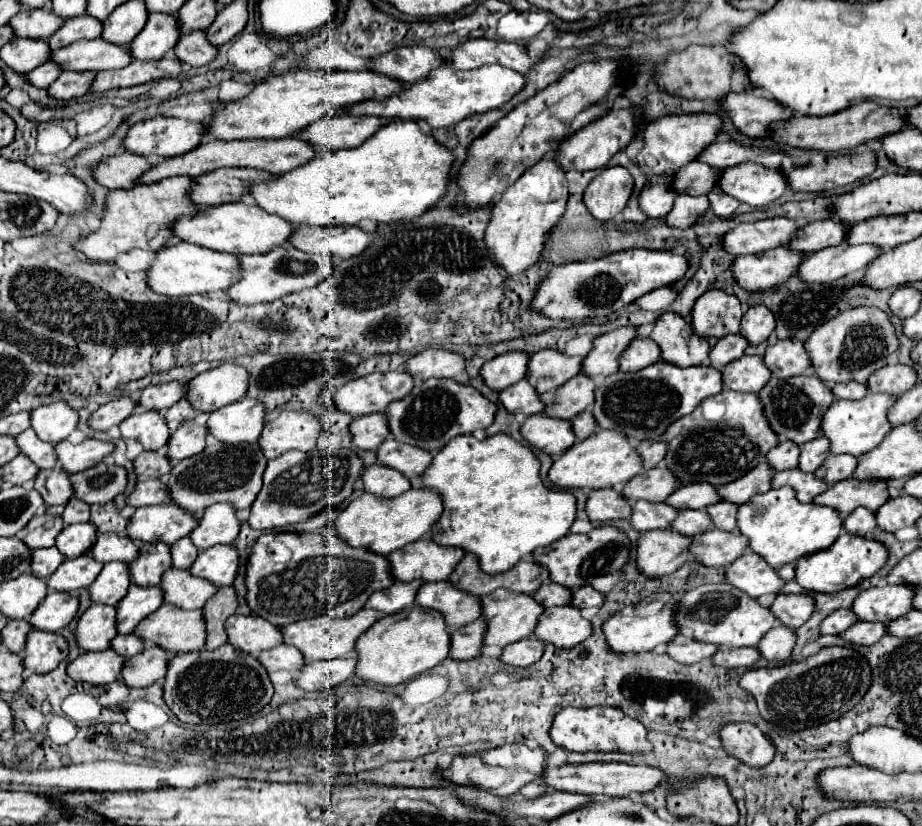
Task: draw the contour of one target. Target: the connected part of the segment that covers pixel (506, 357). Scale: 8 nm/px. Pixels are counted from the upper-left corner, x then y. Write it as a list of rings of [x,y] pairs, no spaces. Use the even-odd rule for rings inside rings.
[[[522,351],[502,353],[482,365],[480,377],[490,389],[502,391],[518,383],[520,379],[524,379],[526,369],[528,369],[528,353],[522,353]]]

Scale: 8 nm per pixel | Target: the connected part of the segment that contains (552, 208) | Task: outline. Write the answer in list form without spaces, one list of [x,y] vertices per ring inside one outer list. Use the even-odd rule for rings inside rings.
[[[556,157],[540,159],[534,167],[526,169],[524,175],[508,187],[508,193],[492,211],[492,221],[486,229],[486,247],[494,253],[494,263],[504,269],[506,275],[518,275],[532,267],[546,243],[550,229],[564,215],[568,199],[566,171],[560,169]]]

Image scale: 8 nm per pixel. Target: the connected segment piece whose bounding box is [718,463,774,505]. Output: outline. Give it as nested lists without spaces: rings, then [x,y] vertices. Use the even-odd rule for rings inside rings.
[[[760,463],[756,469],[752,469],[752,473],[746,473],[744,477],[740,477],[740,479],[724,485],[724,487],[718,487],[718,493],[720,493],[722,501],[742,505],[744,501],[748,501],[756,493],[770,491],[772,473],[774,471],[766,463]]]

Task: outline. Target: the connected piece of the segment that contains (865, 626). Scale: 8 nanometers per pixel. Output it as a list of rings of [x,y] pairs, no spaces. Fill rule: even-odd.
[[[858,621],[856,625],[848,627],[848,629],[846,629],[842,635],[838,635],[838,637],[844,639],[846,643],[852,643],[852,645],[872,645],[872,643],[880,641],[884,635],[886,635],[886,625]]]

